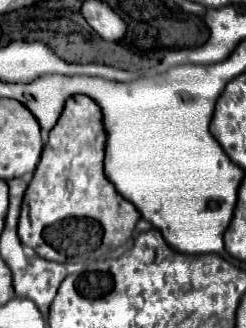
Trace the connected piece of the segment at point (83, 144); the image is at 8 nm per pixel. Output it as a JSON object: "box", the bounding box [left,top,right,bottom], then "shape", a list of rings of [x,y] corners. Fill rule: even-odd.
{"box":[19,95,141,263],"shape":[[[87,95],[69,97],[57,125],[49,133],[47,145],[43,147],[41,161],[25,191],[21,217],[19,217],[21,243],[31,247],[43,259],[57,261],[57,263],[95,261],[131,239],[133,229],[141,219],[141,215],[133,203],[129,203],[125,197],[117,193],[113,183],[103,173],[105,139],[107,139],[107,133],[103,127],[101,107]]]}

